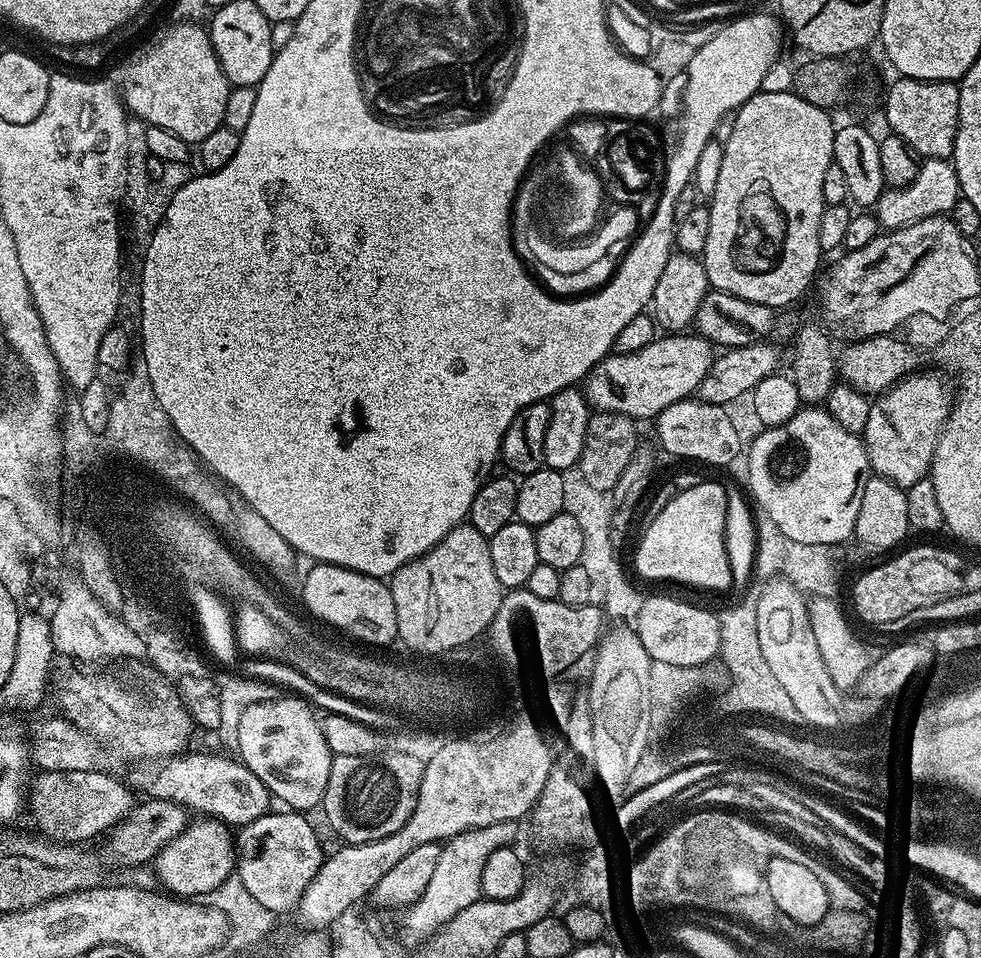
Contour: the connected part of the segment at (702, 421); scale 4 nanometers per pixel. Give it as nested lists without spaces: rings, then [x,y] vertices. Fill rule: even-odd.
[[[699,398],[679,400],[654,417],[655,424],[657,442],[672,456],[685,456],[704,464],[728,464],[739,452],[741,455],[742,441],[723,404],[711,404]]]

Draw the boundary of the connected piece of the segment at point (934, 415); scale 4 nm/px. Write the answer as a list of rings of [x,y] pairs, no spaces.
[[[920,371],[909,372],[872,400],[870,419],[862,433],[869,469],[905,490],[931,473],[938,438],[954,399],[953,389],[948,389],[947,382],[938,373]]]

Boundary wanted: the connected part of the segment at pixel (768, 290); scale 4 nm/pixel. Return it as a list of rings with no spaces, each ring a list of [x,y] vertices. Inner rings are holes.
[[[761,90],[750,97],[743,106],[737,108],[731,117],[732,129],[728,132],[728,140],[723,141],[722,170],[719,171],[717,186],[707,205],[710,214],[710,235],[706,238],[706,246],[702,253],[704,269],[708,275],[709,285],[715,291],[729,292],[746,302],[761,304],[773,310],[784,308],[792,304],[817,279],[816,271],[820,268],[822,253],[818,246],[818,222],[822,222],[822,214],[826,207],[822,198],[822,178],[826,175],[826,166],[833,164],[832,151],[834,150],[834,134],[836,128],[825,109],[806,102],[801,96],[791,90],[785,92],[767,92]]]

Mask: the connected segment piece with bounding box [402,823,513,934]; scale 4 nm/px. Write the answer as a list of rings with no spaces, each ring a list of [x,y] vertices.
[[[511,823],[475,828],[469,832],[453,836],[441,847],[438,866],[434,866],[434,874],[430,877],[430,884],[426,886],[426,890],[415,902],[408,905],[403,913],[403,920],[412,924],[408,930],[409,933],[435,933],[447,920],[454,918],[455,914],[479,900],[481,897],[482,866],[494,850],[513,843],[512,828]]]

